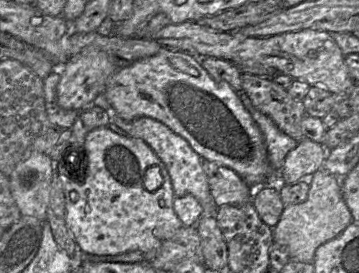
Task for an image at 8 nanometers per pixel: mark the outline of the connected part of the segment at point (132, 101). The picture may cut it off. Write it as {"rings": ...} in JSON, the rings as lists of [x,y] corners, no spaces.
{"rings":[[[162,47],[160,51],[154,56],[135,61],[127,66],[120,67],[108,79],[103,96],[109,104],[112,114],[117,114],[126,121],[131,121],[139,117],[149,117],[163,123],[173,132],[183,137],[189,143],[191,148],[204,160],[212,161],[232,169],[250,187],[259,188],[263,185],[274,183],[277,173],[272,170],[272,167],[269,163],[264,137],[258,124],[254,121],[251,114],[244,107],[243,102],[240,99],[240,94],[235,92],[228,83],[224,81],[217,81],[211,77],[210,74],[202,67],[200,59],[200,57],[191,53],[185,53],[180,50],[170,50],[166,47]]]}

